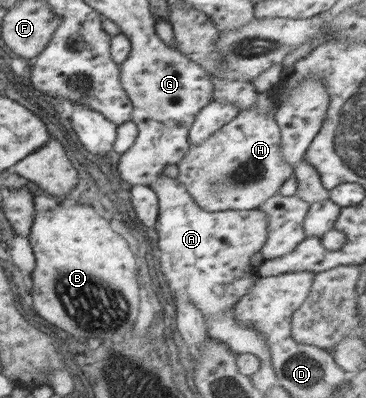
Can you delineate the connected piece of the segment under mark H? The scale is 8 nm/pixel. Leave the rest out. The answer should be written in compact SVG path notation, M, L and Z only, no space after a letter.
M271 91L257 93L257 101L221 129L197 145L191 144L177 164L177 180L193 200L207 212L253 210L279 193L286 180L294 176L293 165L281 155L281 131L275 121L277 102Z

